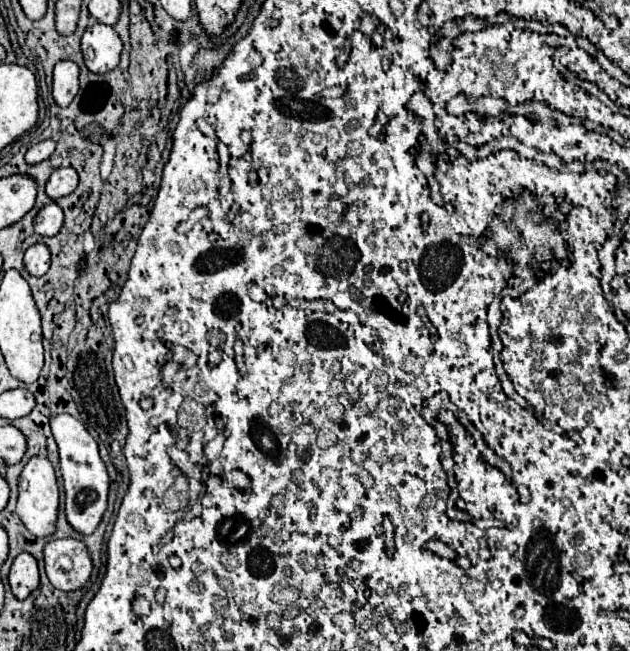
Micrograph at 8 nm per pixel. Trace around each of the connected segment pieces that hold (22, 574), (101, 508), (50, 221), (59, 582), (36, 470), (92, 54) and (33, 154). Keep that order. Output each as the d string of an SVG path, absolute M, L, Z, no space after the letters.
M26 551L20 553L12 563L8 581L10 581L12 593L18 599L26 599L38 587L38 563L36 563L36 559L32 555L28 555Z
M58 415L50 419L50 425L52 425L52 435L60 449L60 469L62 469L64 493L66 493L66 519L76 531L90 535L98 527L106 511L106 499L110 487L106 465L100 459L98 443L78 419L74 419L72 415Z
M50 203L46 207L42 207L34 219L34 229L36 233L44 235L44 237L52 237L56 235L64 225L64 211L60 209L60 205Z
M58 539L44 547L46 575L60 591L82 589L92 573L92 559L80 539Z
M32 457L28 461L28 465L20 473L18 487L20 487L20 495L18 495L16 511L18 511L18 515L22 519L22 523L26 525L26 529L32 535L36 535L36 537L48 537L48 535L52 535L56 531L60 491L58 491L54 469L48 463L48 459L44 459L44 457Z
M104 23L90 25L82 35L84 63L92 73L108 73L120 63L122 41L114 27Z
M44 139L38 145L32 145L26 153L26 163L40 163L44 159L48 159L56 149L56 141L52 139Z

